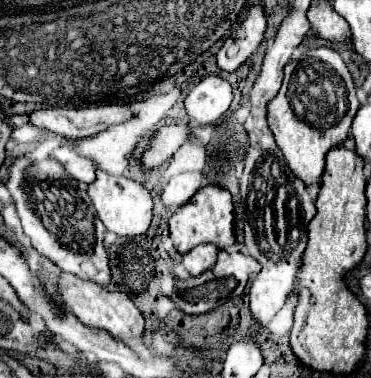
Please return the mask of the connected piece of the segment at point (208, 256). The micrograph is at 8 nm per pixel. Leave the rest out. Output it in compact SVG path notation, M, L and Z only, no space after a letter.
M200 244L200 246L196 246L194 250L190 250L188 254L182 256L182 266L190 272L190 276L200 276L202 272L214 268L216 254L218 254L216 246Z

